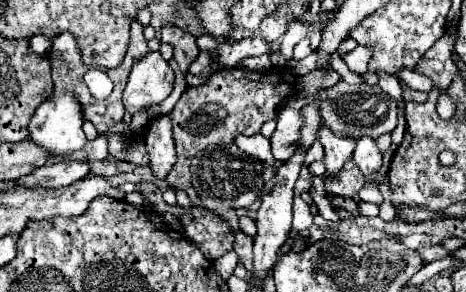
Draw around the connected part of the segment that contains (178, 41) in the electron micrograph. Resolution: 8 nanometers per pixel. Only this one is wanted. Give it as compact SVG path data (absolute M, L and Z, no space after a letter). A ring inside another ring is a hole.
M164 24L160 42L166 42L166 44L170 44L174 48L174 60L178 62L182 72L188 72L190 62L198 56L196 38L192 34L188 34L188 32L184 32L182 28L174 26L174 24Z

